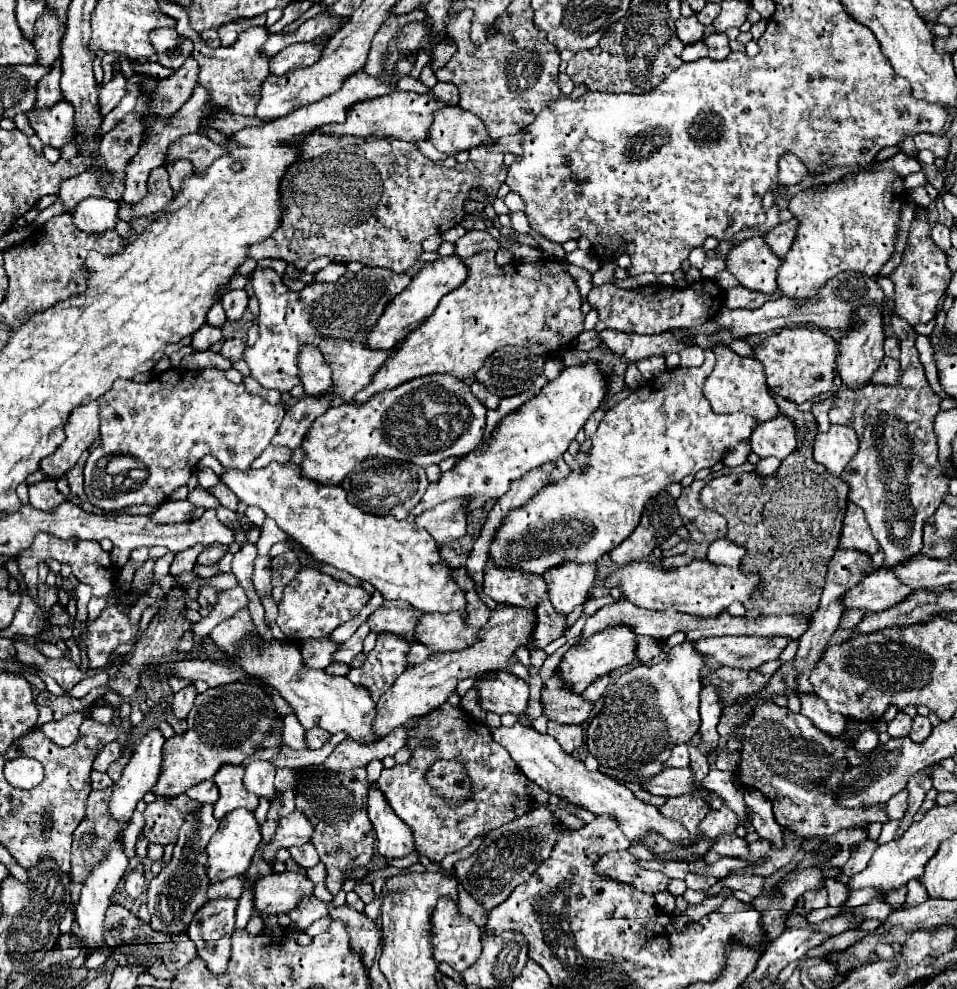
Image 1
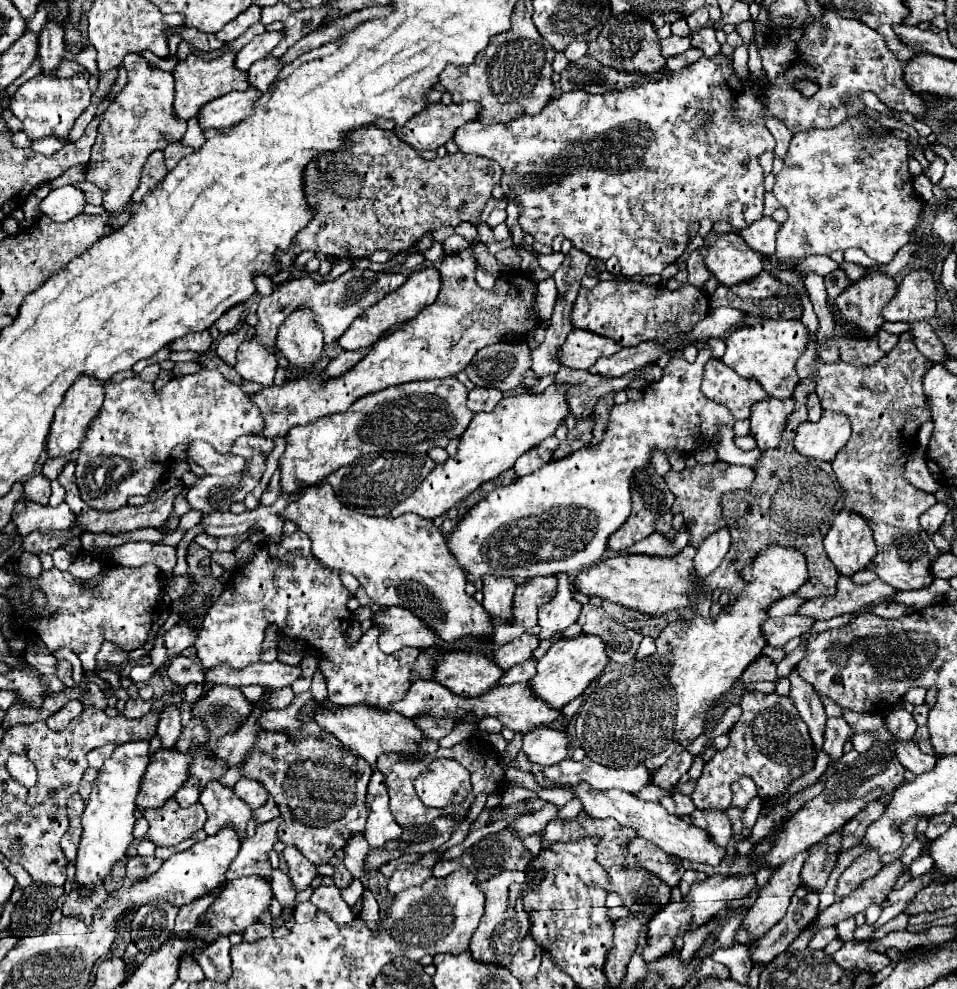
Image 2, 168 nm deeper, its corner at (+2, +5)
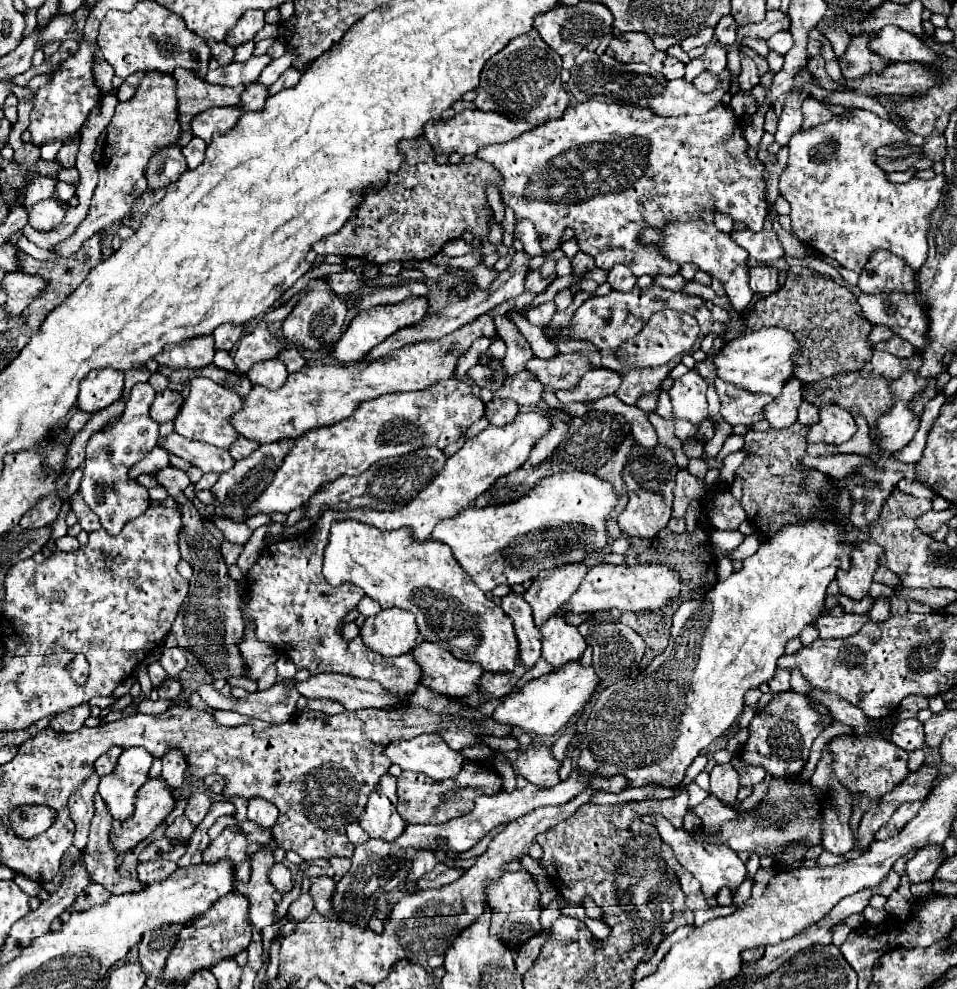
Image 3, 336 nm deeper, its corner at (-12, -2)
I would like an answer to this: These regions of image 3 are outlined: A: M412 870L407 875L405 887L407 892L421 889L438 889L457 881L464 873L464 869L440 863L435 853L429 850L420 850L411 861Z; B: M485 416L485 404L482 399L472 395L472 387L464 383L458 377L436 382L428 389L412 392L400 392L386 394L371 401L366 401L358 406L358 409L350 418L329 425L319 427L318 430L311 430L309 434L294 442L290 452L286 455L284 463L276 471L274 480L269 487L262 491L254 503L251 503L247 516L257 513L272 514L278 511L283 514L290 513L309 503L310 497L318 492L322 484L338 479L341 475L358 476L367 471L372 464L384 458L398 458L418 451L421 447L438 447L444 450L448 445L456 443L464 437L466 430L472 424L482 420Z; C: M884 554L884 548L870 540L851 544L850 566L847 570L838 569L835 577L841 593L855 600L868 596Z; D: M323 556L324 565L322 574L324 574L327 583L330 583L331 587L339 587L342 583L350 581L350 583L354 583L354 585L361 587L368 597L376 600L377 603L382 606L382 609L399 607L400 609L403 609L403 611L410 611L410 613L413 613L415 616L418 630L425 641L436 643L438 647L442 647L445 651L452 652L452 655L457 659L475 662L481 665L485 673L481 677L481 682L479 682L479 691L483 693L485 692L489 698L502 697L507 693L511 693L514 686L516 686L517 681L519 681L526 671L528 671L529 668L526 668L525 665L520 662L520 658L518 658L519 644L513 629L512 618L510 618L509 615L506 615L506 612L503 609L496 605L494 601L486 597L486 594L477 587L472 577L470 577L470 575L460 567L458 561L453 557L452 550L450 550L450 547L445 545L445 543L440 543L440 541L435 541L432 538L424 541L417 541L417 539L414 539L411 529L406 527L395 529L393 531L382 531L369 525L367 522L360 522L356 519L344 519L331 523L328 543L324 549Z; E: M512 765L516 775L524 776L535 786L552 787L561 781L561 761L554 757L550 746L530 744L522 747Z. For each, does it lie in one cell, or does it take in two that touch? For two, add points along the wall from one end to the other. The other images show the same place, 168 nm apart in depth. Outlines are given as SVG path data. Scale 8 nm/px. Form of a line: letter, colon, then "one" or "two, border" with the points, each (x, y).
A: two, border (438, 861), (428, 873), (417, 881), (416, 888)
B: one
C: one
D: two, border (517, 657), (511, 670), (485, 672)
E: one

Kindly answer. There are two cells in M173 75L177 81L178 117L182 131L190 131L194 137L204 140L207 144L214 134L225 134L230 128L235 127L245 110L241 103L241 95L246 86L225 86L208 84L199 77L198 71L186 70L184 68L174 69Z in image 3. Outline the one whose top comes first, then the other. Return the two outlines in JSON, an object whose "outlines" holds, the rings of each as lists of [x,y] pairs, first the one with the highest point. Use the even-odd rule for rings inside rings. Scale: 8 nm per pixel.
{"outlines":[[[[174,69],[177,81],[178,117],[182,131],[191,130],[195,115],[213,107],[234,106],[241,103],[246,86],[208,84],[199,77],[198,71]]],[[[239,105],[210,108],[195,115],[191,122],[191,132],[194,137],[210,144],[214,134],[225,134],[230,128],[235,127],[244,112]]]]}

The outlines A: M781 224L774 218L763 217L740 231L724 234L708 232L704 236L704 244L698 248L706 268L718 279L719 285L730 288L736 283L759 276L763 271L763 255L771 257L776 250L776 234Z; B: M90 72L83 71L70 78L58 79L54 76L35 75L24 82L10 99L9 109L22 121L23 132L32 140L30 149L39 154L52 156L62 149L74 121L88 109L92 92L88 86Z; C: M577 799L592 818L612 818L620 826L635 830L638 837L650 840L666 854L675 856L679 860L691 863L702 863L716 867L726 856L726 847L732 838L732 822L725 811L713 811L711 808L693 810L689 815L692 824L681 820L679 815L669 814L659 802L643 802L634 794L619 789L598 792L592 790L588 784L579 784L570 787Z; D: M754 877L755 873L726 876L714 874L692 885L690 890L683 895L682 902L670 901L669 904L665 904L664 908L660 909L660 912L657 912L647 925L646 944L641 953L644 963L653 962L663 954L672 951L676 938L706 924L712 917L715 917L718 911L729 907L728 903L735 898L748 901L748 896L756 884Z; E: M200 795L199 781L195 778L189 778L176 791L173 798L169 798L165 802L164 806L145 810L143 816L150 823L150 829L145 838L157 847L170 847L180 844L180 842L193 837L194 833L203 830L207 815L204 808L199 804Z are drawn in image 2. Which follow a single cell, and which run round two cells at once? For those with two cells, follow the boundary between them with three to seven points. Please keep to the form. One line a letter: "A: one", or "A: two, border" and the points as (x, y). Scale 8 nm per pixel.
A: two, border (737, 231), (739, 236), (750, 247), (762, 255)
B: two, border (32, 141), (50, 135), (64, 141)
C: two, border (692, 824), (706, 830), (714, 842), (725, 848)
D: one
E: two, border (173, 796), (182, 807), (188, 807), (192, 803), (198, 802)

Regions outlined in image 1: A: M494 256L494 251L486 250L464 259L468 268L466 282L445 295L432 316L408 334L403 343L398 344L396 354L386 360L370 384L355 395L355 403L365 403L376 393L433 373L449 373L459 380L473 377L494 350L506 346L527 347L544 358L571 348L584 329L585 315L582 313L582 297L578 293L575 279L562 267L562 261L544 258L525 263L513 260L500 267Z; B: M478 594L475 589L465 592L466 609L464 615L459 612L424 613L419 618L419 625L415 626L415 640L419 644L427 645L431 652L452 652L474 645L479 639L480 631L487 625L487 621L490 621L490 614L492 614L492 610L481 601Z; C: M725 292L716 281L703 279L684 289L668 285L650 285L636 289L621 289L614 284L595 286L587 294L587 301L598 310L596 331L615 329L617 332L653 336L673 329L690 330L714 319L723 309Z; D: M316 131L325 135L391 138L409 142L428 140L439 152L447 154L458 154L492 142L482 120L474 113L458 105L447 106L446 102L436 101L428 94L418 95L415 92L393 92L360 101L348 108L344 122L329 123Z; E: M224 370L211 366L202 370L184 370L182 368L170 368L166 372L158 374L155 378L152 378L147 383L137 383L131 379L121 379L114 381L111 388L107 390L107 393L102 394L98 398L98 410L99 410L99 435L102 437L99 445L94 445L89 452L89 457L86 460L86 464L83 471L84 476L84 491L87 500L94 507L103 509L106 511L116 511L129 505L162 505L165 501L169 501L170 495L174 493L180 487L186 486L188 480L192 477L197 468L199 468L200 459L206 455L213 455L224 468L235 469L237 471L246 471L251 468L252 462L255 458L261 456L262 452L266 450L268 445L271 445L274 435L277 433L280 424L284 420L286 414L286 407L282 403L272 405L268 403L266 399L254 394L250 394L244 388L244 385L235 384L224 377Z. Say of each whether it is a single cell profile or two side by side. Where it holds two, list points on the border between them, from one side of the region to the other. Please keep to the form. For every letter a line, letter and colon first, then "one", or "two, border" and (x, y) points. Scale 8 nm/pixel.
A: one
B: one
C: one
D: two, border (446, 106), (440, 107), (432, 115), (427, 139)
E: one

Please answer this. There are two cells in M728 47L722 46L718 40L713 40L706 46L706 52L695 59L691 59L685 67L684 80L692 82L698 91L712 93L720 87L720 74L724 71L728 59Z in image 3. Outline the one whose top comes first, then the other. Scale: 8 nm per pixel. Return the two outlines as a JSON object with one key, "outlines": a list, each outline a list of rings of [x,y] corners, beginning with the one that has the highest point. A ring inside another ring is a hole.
{"outlines":[[[[713,40],[706,46],[706,52],[695,59],[691,59],[685,67],[684,80],[691,82],[702,71],[711,71],[716,75],[724,71],[728,59],[726,56],[728,47],[722,46],[718,40]]],[[[706,70],[702,71],[702,74],[697,75],[691,82],[698,88],[698,91],[708,94],[720,87],[720,79],[715,73]]]]}

